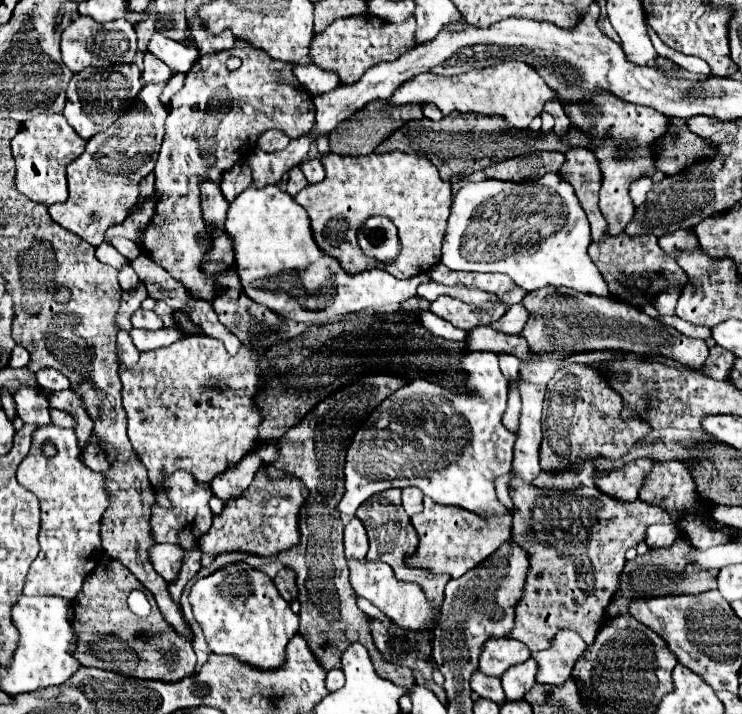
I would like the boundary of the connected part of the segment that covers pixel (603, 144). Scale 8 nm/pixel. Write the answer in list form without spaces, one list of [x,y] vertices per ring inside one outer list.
[[[600,94],[596,98],[596,106],[600,108],[600,114],[588,114],[582,104],[574,104],[564,110],[572,126],[594,136],[594,152],[604,172],[600,190],[600,212],[608,220],[608,236],[618,236],[624,232],[634,214],[634,204],[632,200],[628,200],[628,180],[632,180],[632,176],[642,176],[648,168],[654,168],[652,144],[656,138],[664,136],[664,122],[668,122],[668,116],[660,116],[658,112],[642,106],[622,104],[622,100],[612,100],[612,96]]]

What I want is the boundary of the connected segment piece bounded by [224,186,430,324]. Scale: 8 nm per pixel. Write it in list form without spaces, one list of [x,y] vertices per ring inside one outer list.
[[[278,186],[246,188],[230,204],[224,230],[232,238],[234,268],[244,294],[278,316],[304,324],[326,324],[346,314],[364,314],[366,310],[404,302],[416,296],[420,284],[430,280],[428,274],[396,280],[378,268],[364,270],[360,276],[348,276],[336,260],[330,260],[316,248],[304,208]]]

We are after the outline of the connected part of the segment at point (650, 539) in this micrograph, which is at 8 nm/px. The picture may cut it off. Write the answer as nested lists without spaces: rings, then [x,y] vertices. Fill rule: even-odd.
[[[656,524],[646,530],[644,542],[648,544],[648,548],[662,548],[662,546],[672,546],[672,542],[676,542],[678,538],[680,538],[680,532],[676,530],[676,526]]]

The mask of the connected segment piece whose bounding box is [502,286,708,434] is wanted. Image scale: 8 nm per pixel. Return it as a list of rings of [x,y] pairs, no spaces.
[[[548,286],[540,288],[526,294],[522,304],[530,312],[530,320],[522,330],[522,336],[526,336],[532,352],[536,352],[538,360],[528,360],[524,362],[524,368],[520,372],[520,378],[510,382],[510,396],[508,396],[508,408],[502,416],[502,424],[512,430],[512,434],[518,432],[518,418],[520,418],[520,392],[518,392],[518,382],[528,380],[534,384],[548,384],[556,370],[562,366],[560,356],[572,356],[572,352],[586,352],[586,350],[604,350],[604,348],[620,348],[626,352],[634,352],[638,356],[664,356],[670,360],[676,360],[680,364],[686,364],[690,368],[702,368],[704,360],[708,358],[708,346],[704,340],[698,338],[688,338],[680,334],[676,328],[666,326],[658,322],[656,318],[646,316],[642,310],[620,304],[620,302],[610,302],[608,298],[596,298],[596,307],[591,302],[586,302],[583,294],[565,288],[564,294],[552,294]]]

